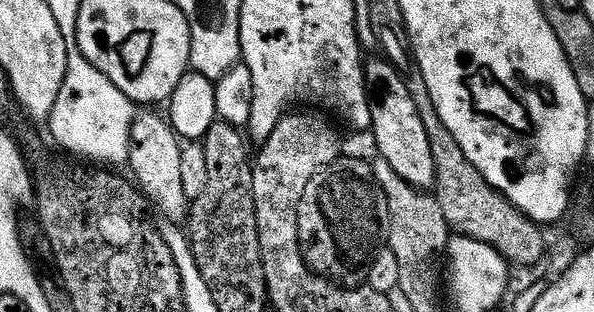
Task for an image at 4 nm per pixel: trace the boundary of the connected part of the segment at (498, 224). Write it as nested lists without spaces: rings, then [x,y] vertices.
[[[385,53],[385,60],[395,65],[404,79],[408,91],[412,91],[412,99],[416,99],[416,107],[420,111],[420,119],[424,119],[424,127],[428,131],[428,143],[432,143],[432,159],[436,163],[436,196],[440,203],[440,211],[444,211],[444,219],[450,224],[455,234],[471,237],[492,246],[511,264],[537,266],[543,262],[547,254],[544,239],[547,234],[526,214],[521,213],[515,205],[499,193],[476,171],[476,167],[460,151],[460,143],[456,143],[456,135],[444,127],[444,119],[440,119],[440,111],[436,111],[436,103],[432,103],[432,95],[428,95],[428,83],[424,83],[424,75],[416,63],[414,53]]]

